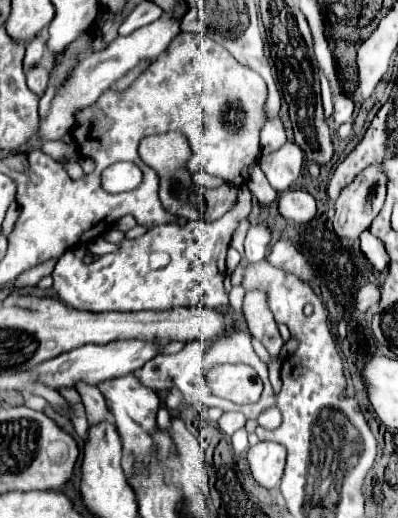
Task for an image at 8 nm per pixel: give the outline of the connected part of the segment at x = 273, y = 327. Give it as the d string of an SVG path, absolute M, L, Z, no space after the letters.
M257 289L247 291L243 311L247 315L251 335L261 339L271 355L277 355L281 351L281 347L283 347L283 339L279 335L277 321L273 319L273 313L269 311L265 293L257 291Z

